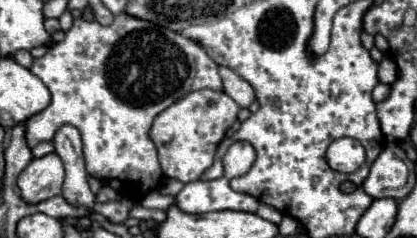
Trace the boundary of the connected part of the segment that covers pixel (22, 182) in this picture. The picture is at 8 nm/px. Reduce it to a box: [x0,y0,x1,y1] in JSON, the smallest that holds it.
[18,153,64,203]

